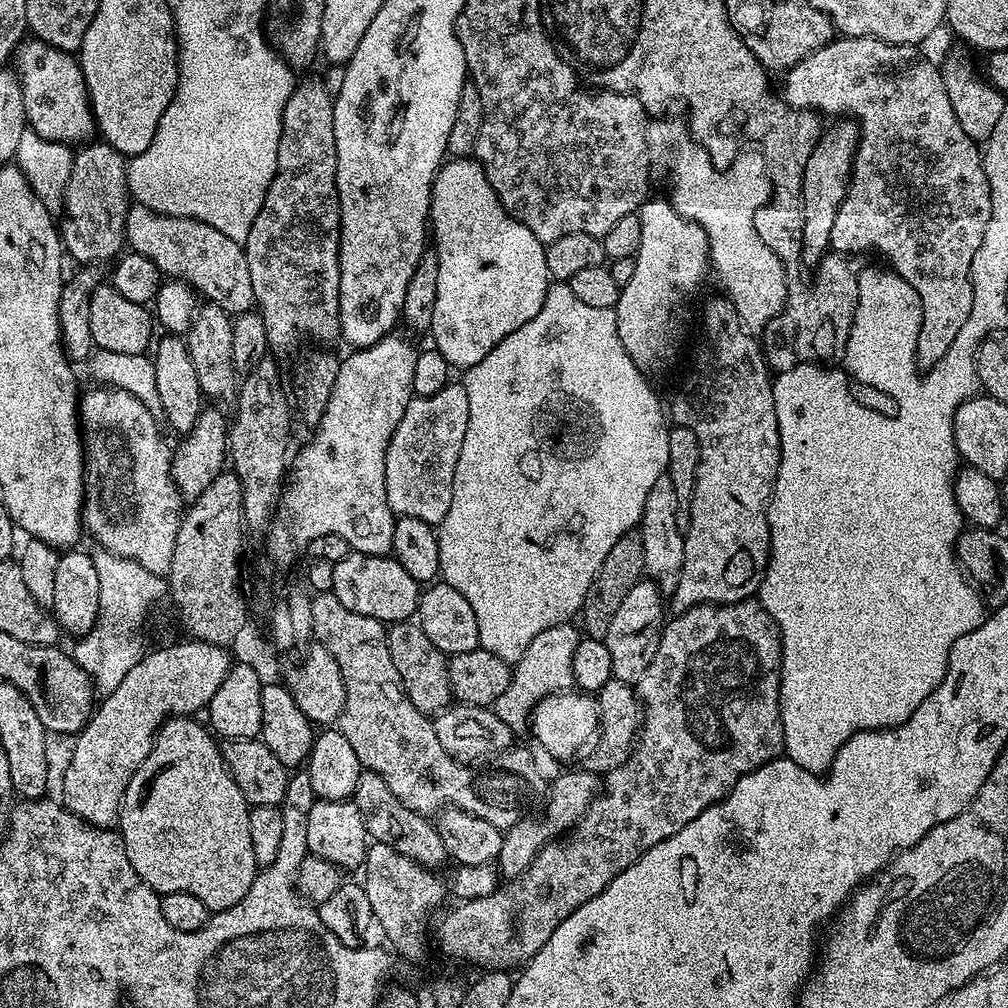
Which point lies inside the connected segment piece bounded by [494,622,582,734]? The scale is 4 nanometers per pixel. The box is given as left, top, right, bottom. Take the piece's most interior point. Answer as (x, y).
(546, 665)

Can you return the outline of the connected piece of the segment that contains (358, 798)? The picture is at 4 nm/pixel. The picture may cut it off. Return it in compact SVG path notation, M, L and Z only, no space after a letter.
M364 770L361 771L356 787L354 802L362 814L362 822L366 826L369 837L377 844L385 844L398 854L410 858L425 870L437 870L449 859L446 846L438 834L435 823L427 815L410 810L396 797L394 790L382 782L378 774Z

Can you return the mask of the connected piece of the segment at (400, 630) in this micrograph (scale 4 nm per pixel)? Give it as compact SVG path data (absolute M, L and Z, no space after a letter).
M401 620L388 628L388 645L390 658L394 658L394 666L402 678L404 692L414 702L418 711L425 714L443 712L453 703L450 674L448 673L449 657L445 656L430 638L420 629L419 623L412 620Z

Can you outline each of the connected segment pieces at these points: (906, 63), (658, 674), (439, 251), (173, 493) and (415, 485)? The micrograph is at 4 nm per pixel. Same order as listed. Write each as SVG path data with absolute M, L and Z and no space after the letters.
M844 36L833 38L826 46L814 50L802 62L787 69L784 80L783 99L794 108L807 108L817 113L829 112L832 118L848 117L860 125L860 141L856 146L856 157L852 162L852 177L848 183L848 196L838 210L838 218L834 218L831 251L836 254L848 252L872 252L877 248L888 259L887 267L906 280L917 291L921 299L922 318L921 332L918 334L916 364L920 370L936 367L943 361L946 350L950 350L954 338L958 338L958 330L962 330L966 318L970 318L972 305L972 263L974 254L978 254L978 246L982 246L982 234L986 234L986 222L990 222L990 186L984 169L982 148L975 140L971 140L958 126L958 118L954 118L954 106L950 106L950 94L946 94L946 82L943 71L936 68L920 53L921 49L914 44L887 44L869 36Z
M756 598L739 600L733 604L696 604L673 617L673 620L671 617L665 623L661 631L658 650L654 654L654 658L650 658L650 666L646 666L646 674L642 674L642 678L635 681L634 684L634 691L642 705L642 723L634 747L621 759L625 760L605 780L603 777L602 791L593 800L592 805L584 811L584 816L576 821L571 831L563 838L557 838L545 844L544 849L532 859L523 876L513 883L516 885L512 889L501 886L497 888L493 896L457 903L455 905L457 908L450 909L441 918L440 925L434 928L434 940L435 943L436 940L440 943L446 955L457 956L460 960L469 960L470 963L477 964L477 969L480 970L519 969L532 960L534 954L538 954L538 950L542 950L542 946L546 946L550 934L554 934L554 930L558 930L558 926L562 926L562 922L566 922L566 918L570 918L570 914L574 914L574 910L578 910L578 906L582 906L586 902L590 902L590 898L602 894L602 890L606 890L606 886L610 886L610 882L614 882L614 878L618 878L618 874L622 874L622 870L634 866L634 862L638 862L638 858L643 852L650 850L650 846L658 846L658 842L670 838L670 834L678 834L678 830L682 830L682 826L686 826L686 822L694 822L694 818L698 818L698 814L702 814L702 810L706 810L712 804L717 804L743 776L750 774L758 766L771 760L781 759L784 752L784 731L780 717L782 665L780 663L780 631L774 618L770 618L768 611Z
M452 158L441 164L440 170L436 174L436 181L432 184L430 228L434 236L436 232L434 251L438 258L438 302L434 302L434 318L430 336L436 339L433 340L434 346L444 355L449 366L453 369L467 370L478 362L482 362L482 358L486 358L486 354L490 354L490 350L494 350L494 346L498 346L498 342L502 342L502 338L506 338L506 334L514 334L514 330L518 330L518 326L526 326L526 322L530 322L530 318L534 318L534 314L538 314L538 310L542 310L542 302L550 287L550 277L546 270L546 254L544 253L546 246L541 240L534 238L534 234L530 234L528 227L522 222L518 222L513 213L506 211L498 194L494 194L483 166L472 158Z
M92 386L78 400L78 423L82 429L84 446L84 474L86 499L83 523L92 531L99 547L122 558L136 560L147 572L167 574L172 565L174 542L182 515L182 497L172 483L172 453L160 428L156 425L153 409L148 408L134 394L121 388Z
M450 382L438 394L413 395L386 450L386 498L397 516L422 518L422 522L433 526L446 518L454 494L454 470L458 466L458 454L462 454L462 438L466 438L466 422L470 422L470 401L466 399L463 383Z

